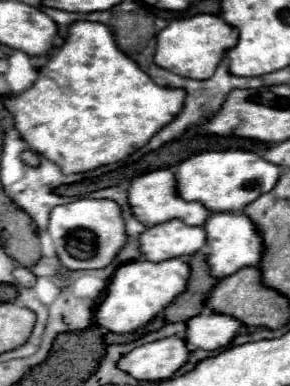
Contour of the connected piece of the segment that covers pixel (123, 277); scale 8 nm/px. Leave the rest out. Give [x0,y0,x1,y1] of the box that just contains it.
[95,258,189,334]

